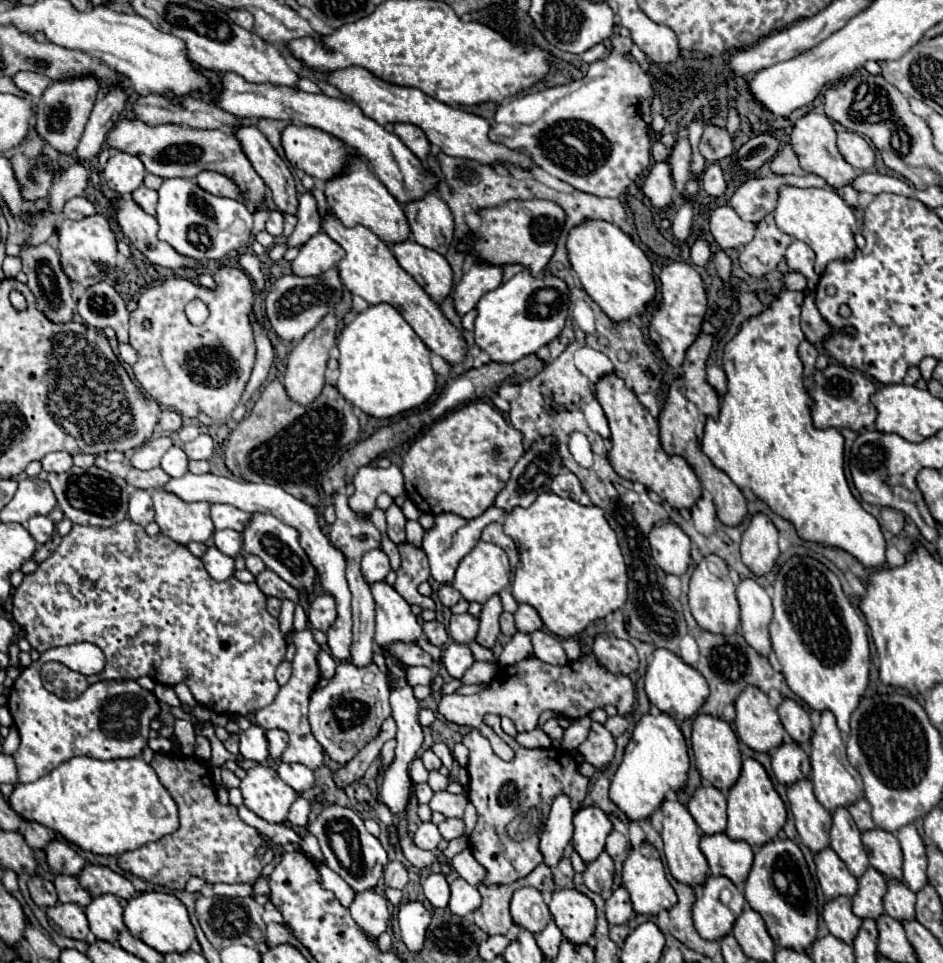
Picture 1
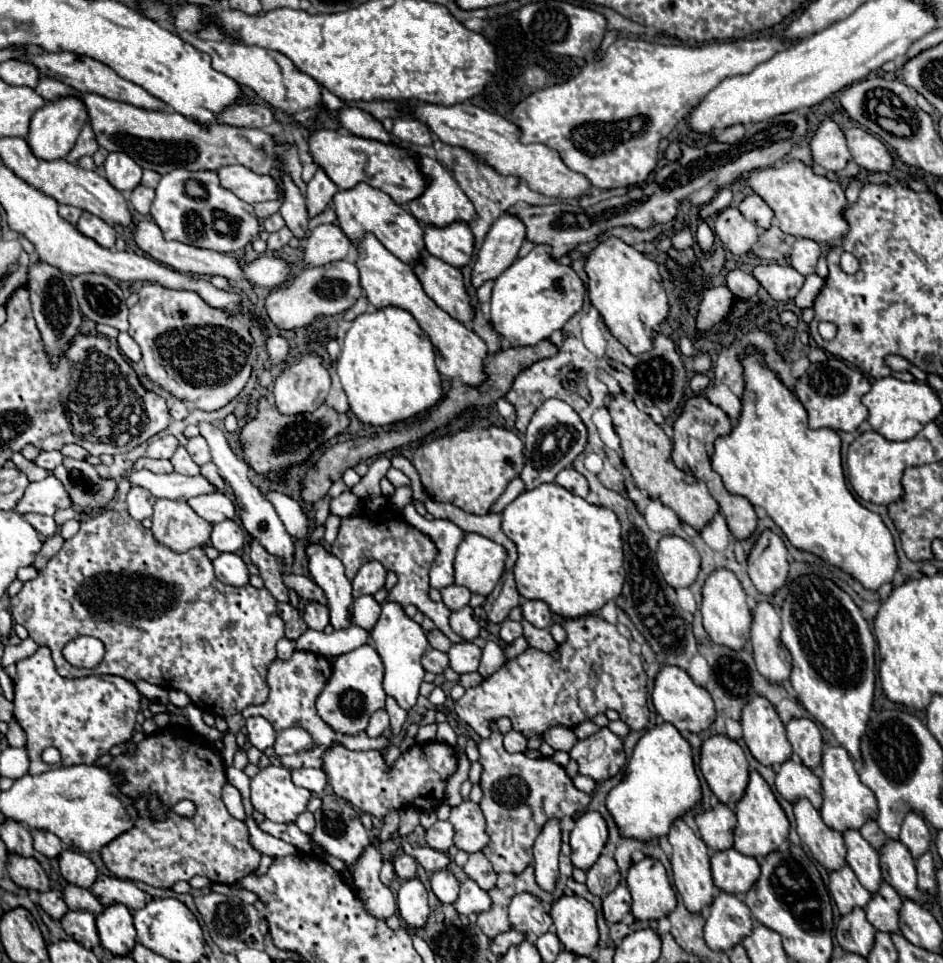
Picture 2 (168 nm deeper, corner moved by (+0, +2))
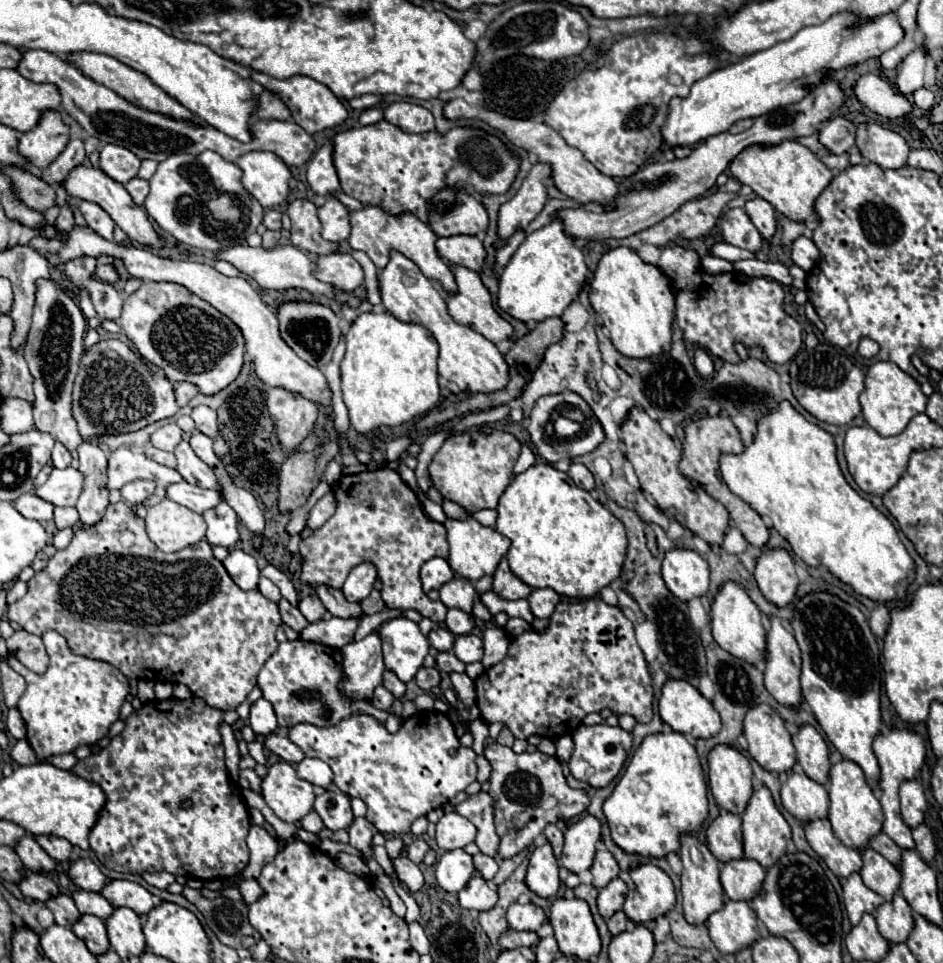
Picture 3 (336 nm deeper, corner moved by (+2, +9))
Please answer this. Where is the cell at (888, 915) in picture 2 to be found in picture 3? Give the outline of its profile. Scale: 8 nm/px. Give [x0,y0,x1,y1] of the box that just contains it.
[874,894,914,944]

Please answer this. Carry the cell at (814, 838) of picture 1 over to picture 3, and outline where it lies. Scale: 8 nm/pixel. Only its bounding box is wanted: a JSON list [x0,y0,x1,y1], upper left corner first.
[804,820,862,880]

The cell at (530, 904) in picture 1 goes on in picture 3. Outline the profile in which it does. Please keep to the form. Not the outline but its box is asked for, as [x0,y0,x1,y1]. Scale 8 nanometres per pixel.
[508,902,546,930]

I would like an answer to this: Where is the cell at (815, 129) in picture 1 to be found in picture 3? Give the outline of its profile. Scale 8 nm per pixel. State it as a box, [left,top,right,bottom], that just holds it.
[820,116,856,154]

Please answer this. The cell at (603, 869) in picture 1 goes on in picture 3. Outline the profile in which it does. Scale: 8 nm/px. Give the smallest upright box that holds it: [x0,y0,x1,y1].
[590,848,618,890]

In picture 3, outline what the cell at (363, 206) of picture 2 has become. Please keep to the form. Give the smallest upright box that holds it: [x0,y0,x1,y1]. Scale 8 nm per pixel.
[348,206,458,294]

